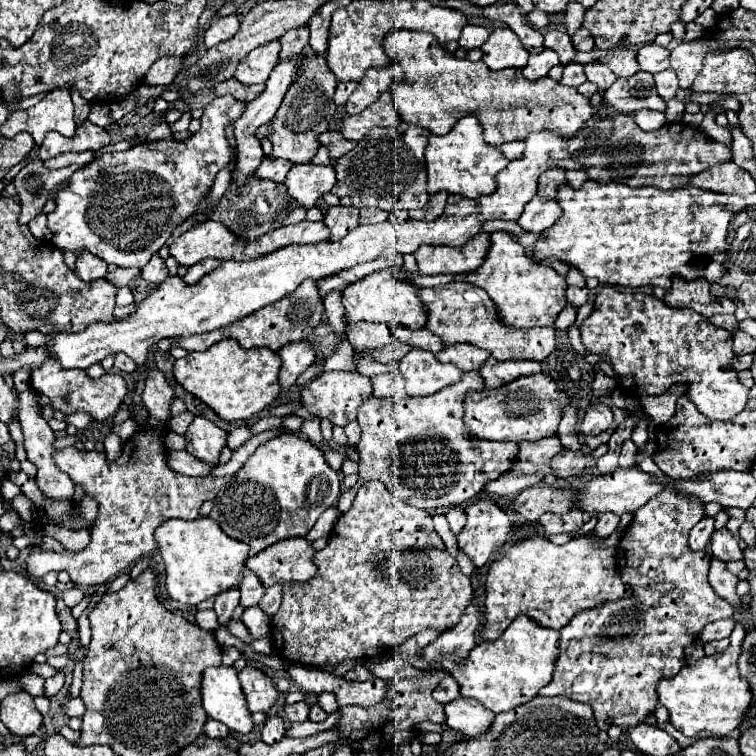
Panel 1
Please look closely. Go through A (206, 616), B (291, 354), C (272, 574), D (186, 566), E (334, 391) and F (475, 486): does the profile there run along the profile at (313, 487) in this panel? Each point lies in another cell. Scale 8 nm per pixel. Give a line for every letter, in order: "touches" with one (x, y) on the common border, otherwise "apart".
A: apart
B: apart
C: touches (275, 542)
D: touches (229, 536)
E: apart
F: touches (338, 497)

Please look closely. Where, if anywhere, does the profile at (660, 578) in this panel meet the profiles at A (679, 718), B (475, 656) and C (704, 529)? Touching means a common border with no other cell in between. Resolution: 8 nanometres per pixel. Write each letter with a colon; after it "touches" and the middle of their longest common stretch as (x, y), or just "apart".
A: touches (666, 677)
B: touches (553, 664)
C: touches (688, 536)

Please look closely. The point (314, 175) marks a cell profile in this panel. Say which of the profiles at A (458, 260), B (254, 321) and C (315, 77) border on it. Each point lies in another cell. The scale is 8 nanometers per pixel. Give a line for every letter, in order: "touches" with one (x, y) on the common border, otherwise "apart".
A: apart
B: apart
C: touches (301, 163)

